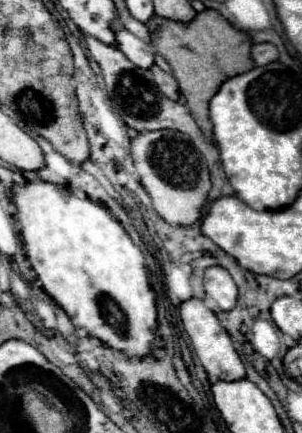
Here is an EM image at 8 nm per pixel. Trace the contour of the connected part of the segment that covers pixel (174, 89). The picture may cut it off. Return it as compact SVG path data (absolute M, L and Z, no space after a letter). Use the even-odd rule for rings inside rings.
M153 65L149 71L151 71L153 79L155 79L155 85L159 87L159 91L161 91L163 95L167 95L167 97L171 97L171 99L177 99L177 97L179 97L179 87L177 87L177 81L173 79L173 75L161 71L157 65Z

